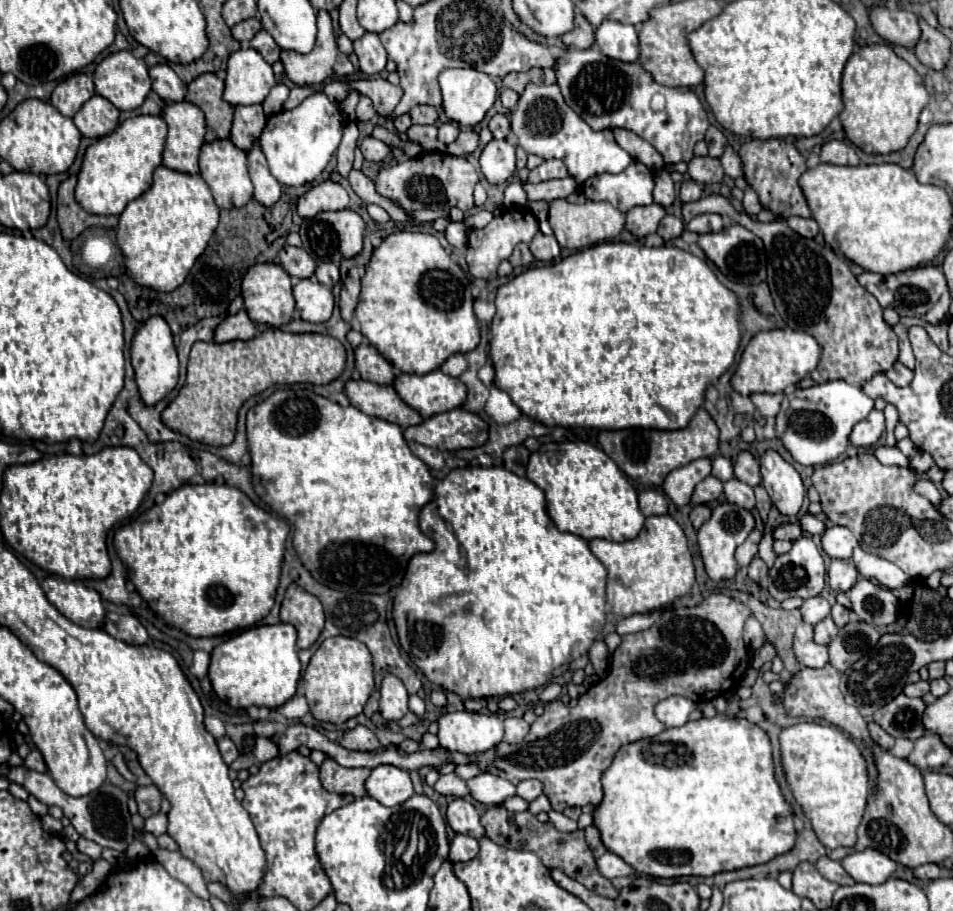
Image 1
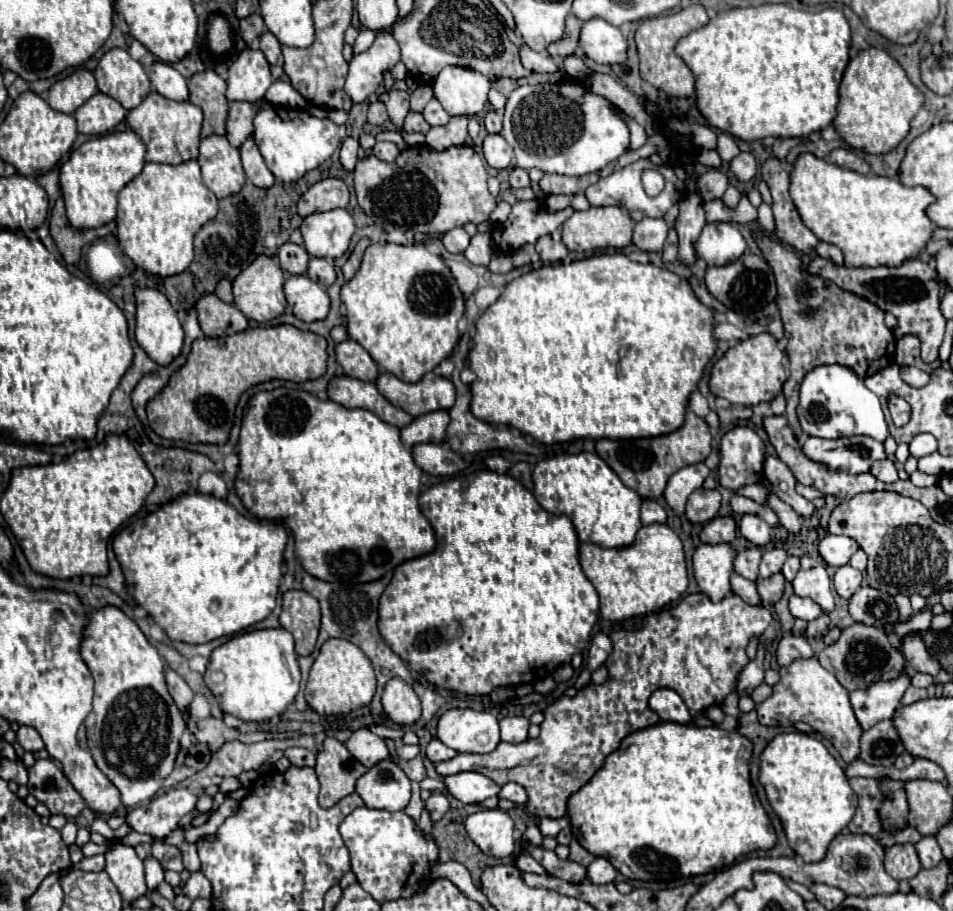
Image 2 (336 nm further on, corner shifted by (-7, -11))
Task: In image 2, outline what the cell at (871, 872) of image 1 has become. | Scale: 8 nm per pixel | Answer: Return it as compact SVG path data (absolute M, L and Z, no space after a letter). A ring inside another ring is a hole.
M895 844L885 850L885 870L895 880L911 880L919 870L919 858L911 844Z

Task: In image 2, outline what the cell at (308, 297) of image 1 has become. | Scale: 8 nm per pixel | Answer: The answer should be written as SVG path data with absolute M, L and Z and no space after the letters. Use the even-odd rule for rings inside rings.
M305 274L285 280L285 296L293 314L303 322L325 320L329 314L327 292Z

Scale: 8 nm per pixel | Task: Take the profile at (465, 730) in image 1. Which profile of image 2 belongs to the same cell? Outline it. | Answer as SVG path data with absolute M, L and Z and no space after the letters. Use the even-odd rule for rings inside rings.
M447 710L439 718L439 740L455 752L487 754L501 742L499 722L489 712Z

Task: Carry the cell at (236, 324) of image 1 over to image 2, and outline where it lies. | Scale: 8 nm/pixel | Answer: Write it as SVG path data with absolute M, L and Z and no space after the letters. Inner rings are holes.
M207 294L197 302L197 314L201 330L209 338L233 336L249 328L243 312L231 304L221 302L215 294Z

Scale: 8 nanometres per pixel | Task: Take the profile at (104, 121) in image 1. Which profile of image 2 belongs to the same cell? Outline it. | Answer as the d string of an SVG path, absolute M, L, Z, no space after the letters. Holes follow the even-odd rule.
M101 92L89 98L75 112L77 130L87 136L101 136L101 134L111 132L119 122L125 120L125 116L127 116L127 110L117 100Z

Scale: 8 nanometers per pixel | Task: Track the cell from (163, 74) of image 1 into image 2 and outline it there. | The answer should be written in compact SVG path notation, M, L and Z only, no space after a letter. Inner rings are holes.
M155 62L151 66L149 78L151 78L153 90L159 92L161 96L165 96L169 100L177 100L177 102L189 100L187 80L173 66L163 64L163 62Z

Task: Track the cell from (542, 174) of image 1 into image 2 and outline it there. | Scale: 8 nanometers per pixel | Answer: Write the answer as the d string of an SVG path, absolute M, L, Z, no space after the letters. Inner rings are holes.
M543 174L539 186L547 194L567 194L575 196L579 192L585 192L587 186L595 184L599 180L599 174L585 174L585 176L561 176L561 174Z

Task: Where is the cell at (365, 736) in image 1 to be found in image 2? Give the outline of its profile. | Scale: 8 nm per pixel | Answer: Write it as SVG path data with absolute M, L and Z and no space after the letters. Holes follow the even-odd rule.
M361 728L351 734L351 738L345 742L347 750L367 768L373 768L381 760L389 758L389 750L383 738L375 736L369 728Z

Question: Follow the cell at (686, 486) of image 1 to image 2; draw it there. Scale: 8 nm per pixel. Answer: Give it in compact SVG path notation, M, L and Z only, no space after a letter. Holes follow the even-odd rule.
M699 462L699 464L693 464L693 466L685 466L681 468L679 472L675 472L669 482L667 482L667 488L665 488L665 500L667 504L677 512L677 514L683 514L685 512L685 502L689 498L691 492L699 490L705 482L705 478L709 476L709 468Z

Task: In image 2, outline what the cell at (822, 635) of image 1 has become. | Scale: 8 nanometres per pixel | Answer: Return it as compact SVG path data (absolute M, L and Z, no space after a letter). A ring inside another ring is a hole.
M821 614L817 620L809 622L805 634L807 634L807 638L817 638L817 636L823 636L827 630L829 630L829 616Z

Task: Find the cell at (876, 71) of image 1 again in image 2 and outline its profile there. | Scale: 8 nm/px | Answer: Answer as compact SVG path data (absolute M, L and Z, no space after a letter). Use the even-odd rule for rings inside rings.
M867 48L851 58L843 74L833 126L851 148L887 154L909 134L911 120L923 108L923 100L923 92L909 82L897 60L881 48Z

